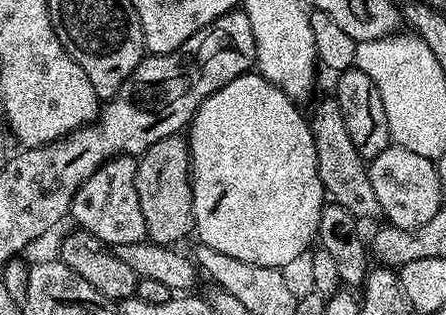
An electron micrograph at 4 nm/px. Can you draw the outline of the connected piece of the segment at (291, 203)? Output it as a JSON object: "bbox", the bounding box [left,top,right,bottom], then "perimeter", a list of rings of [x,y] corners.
{"bbox":[185,71,325,269],"perimeter":[[[255,71],[225,83],[199,104],[185,140],[191,157],[194,232],[197,237],[199,233],[202,244],[222,251],[229,259],[274,269],[288,267],[312,248],[321,223],[325,190],[317,171],[315,137],[308,118],[299,109],[296,102]]]}

